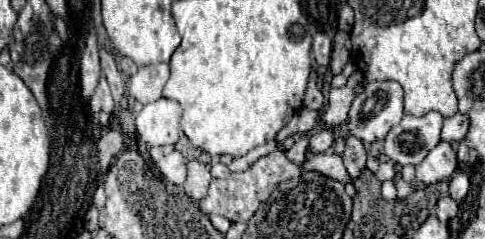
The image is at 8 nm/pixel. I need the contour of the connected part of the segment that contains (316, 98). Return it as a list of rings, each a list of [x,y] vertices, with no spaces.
[[[311,72],[311,80],[309,80],[309,88],[305,92],[303,106],[313,108],[313,110],[323,110],[323,106],[325,106],[325,98],[323,98],[321,90],[317,90],[317,86],[315,86],[315,72]]]

